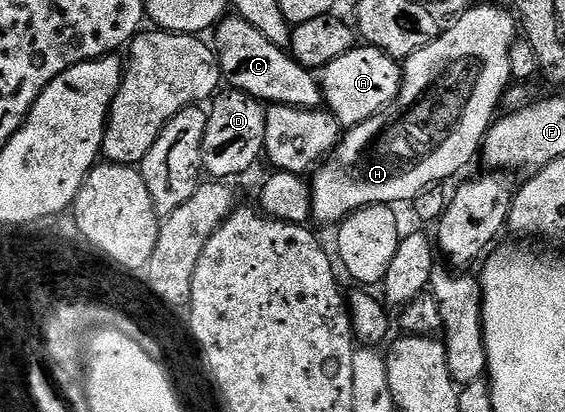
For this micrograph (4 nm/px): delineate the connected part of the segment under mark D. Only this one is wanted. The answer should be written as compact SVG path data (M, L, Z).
M229 88L227 92L221 92L211 102L212 109L207 110L208 122L206 135L202 139L200 163L203 172L212 179L232 179L228 177L246 172L259 157L261 160L264 153L265 106L256 98L240 93L237 89Z

